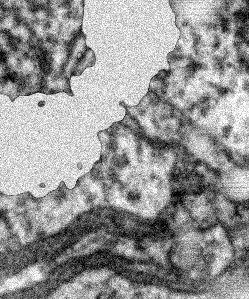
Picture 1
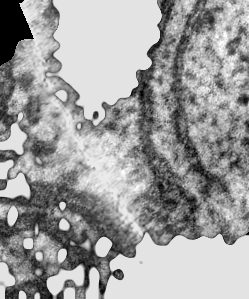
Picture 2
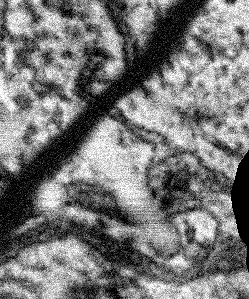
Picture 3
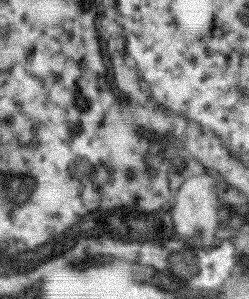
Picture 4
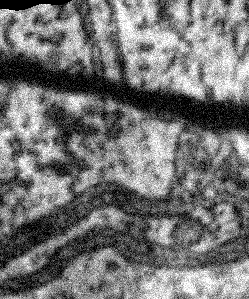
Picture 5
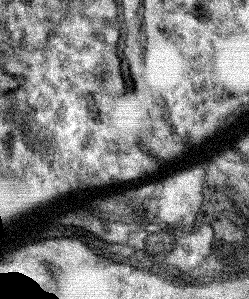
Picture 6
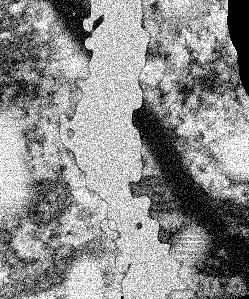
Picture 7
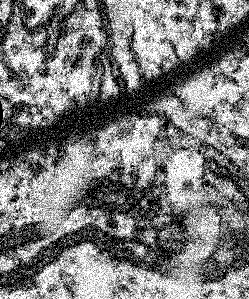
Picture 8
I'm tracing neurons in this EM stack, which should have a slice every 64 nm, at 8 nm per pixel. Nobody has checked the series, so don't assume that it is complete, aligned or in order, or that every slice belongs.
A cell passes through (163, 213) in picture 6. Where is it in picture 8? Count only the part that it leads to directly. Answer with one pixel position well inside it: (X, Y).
(183, 182)

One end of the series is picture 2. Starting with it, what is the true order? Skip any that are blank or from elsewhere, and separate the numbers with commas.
2, 3, 5, 1, 8, 6, 4, 7

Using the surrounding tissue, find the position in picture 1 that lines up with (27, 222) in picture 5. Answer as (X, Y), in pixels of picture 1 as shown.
(23, 242)

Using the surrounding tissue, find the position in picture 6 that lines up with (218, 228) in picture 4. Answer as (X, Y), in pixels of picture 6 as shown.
(198, 214)

